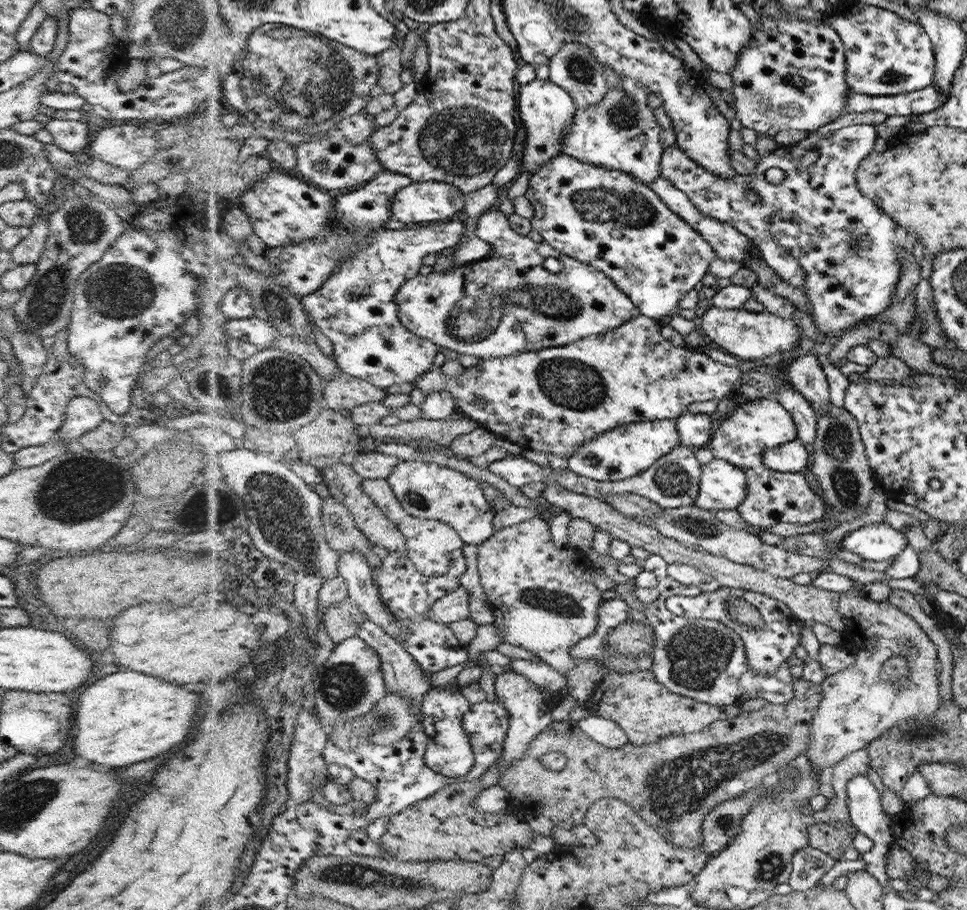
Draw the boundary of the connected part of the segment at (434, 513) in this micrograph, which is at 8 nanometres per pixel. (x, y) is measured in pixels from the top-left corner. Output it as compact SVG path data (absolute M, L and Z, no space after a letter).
M423 460L402 461L389 476L389 482L410 514L448 523L460 533L468 544L482 544L494 536L493 508L480 488L480 482L442 464Z

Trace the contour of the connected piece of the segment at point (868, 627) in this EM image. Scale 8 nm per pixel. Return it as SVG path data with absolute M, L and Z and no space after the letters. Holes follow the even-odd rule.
M864 592L858 596L841 596L836 603L845 622L845 628L838 631L843 636L844 646L850 649L851 654L854 654L856 662L849 666L848 670L827 677L821 684L823 701L820 701L819 709L816 712L813 733L804 754L809 760L811 770L822 776L830 774L833 766L851 752L866 749L868 742L881 737L892 727L896 727L898 722L928 719L936 713L936 709L941 704L938 689L940 671L938 648L912 617L889 602L881 603L870 600ZM895 656L907 659L908 668L910 668L908 685L902 682L898 682L898 685L888 683L880 675L884 662Z

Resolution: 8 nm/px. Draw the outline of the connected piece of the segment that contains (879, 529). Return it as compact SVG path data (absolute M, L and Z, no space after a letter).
M884 521L857 528L840 539L844 550L858 554L863 560L893 559L910 544L907 533Z

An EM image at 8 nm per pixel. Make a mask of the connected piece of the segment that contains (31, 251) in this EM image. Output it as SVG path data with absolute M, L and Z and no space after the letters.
M48 213L40 214L40 217L30 227L31 232L29 236L13 248L14 265L39 262L47 242L49 234L48 226Z

